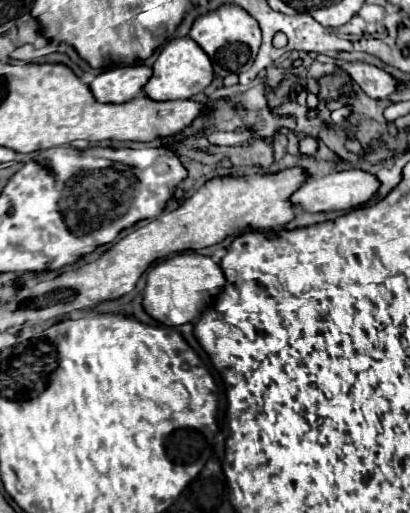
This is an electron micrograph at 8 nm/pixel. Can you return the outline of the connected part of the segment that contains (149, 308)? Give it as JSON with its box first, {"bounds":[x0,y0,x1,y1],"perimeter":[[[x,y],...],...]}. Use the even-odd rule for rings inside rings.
{"bounds":[144,253,226,327],"perimeter":[[[182,253],[164,259],[162,263],[150,267],[144,287],[144,311],[168,327],[178,327],[200,317],[204,303],[208,305],[224,287],[226,279],[218,263],[210,257],[198,253]]]}

